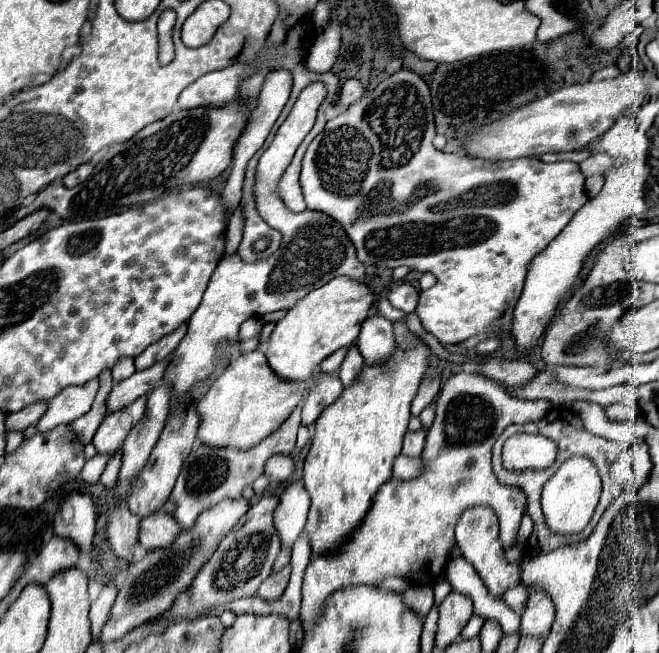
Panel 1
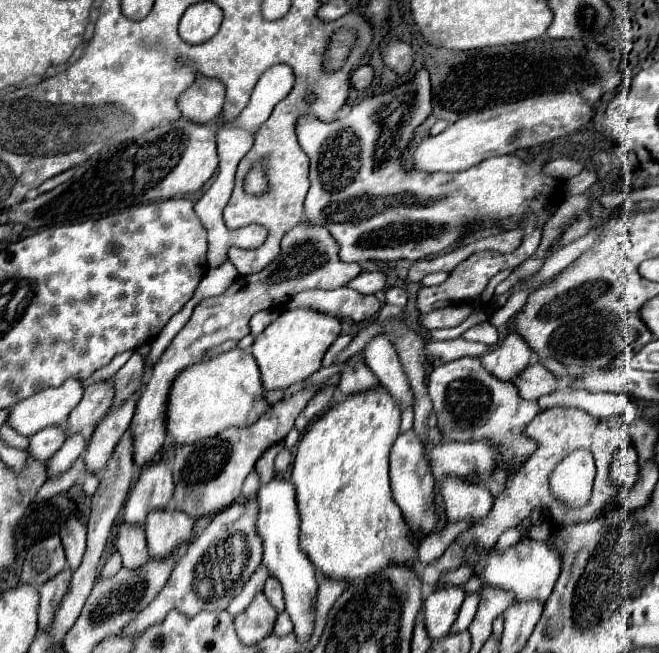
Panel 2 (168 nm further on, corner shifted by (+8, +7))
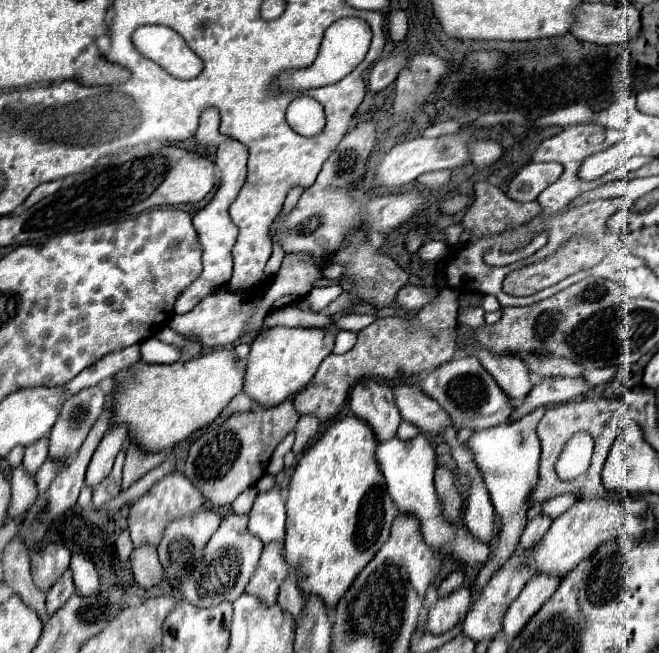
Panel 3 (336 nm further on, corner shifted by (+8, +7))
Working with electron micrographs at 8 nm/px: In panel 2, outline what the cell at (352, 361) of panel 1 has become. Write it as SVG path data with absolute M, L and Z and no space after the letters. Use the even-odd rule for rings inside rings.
M358 360L358 362L348 362L342 372L340 372L340 382L338 382L338 388L342 394L354 394L354 392L362 392L366 388L372 388L376 386L378 380L376 376L372 376L370 368Z

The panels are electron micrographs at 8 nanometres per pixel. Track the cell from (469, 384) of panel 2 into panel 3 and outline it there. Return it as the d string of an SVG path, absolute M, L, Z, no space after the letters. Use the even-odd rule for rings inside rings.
M474 356L452 358L448 364L442 364L440 368L432 370L422 380L422 392L432 400L436 400L450 414L452 422L456 424L456 430L462 428L484 430L484 428L500 426L512 414L510 398L500 390L500 386L492 380L492 376Z

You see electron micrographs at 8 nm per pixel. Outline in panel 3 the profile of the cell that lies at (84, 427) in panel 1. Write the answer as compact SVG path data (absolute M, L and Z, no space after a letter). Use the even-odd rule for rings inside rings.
M48 438L46 440L38 440L36 444L30 444L26 448L22 466L24 466L24 470L30 476L34 476L40 470L40 466L46 462L46 458L48 458Z

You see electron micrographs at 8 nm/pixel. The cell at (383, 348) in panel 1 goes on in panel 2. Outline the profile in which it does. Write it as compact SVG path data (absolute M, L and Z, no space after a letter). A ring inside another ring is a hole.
M384 334L374 336L366 344L364 362L374 372L378 382L398 400L402 408L412 404L412 392L408 388L406 374L402 372L402 366L392 342Z

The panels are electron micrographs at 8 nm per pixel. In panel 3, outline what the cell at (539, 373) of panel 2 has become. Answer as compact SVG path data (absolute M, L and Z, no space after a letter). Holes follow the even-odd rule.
M550 378L544 380L542 384L534 386L532 392L528 394L528 398L512 412L512 416L508 418L508 422L514 422L532 412L538 406L548 406L548 404L564 404L564 402L548 402L548 400L576 400L576 398L584 398L592 392L594 386L590 386L584 378Z

